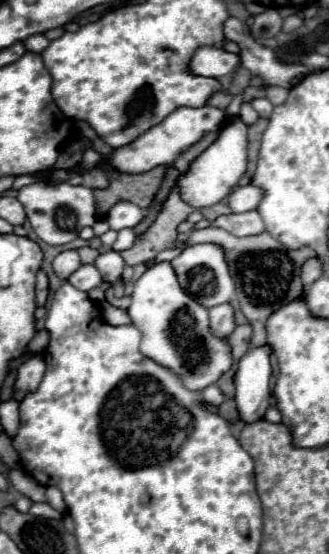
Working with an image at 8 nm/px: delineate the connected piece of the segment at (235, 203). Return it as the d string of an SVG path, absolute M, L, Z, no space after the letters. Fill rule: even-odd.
M245 185L245 187L237 187L231 195L229 195L229 207L233 213L245 213L257 207L257 203L261 201L263 191L255 185Z

